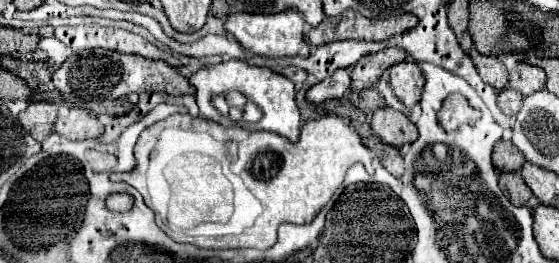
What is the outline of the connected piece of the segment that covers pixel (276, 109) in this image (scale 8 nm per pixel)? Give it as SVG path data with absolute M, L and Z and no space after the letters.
M226 60L226 62L214 64L210 68L198 70L196 74L190 76L190 84L196 88L196 102L198 102L200 114L204 118L214 120L222 126L232 126L234 122L220 116L218 110L212 106L212 96L238 90L240 94L246 96L246 100L254 102L262 110L262 118L258 122L246 124L248 130L268 130L268 132L274 132L274 134L288 138L290 142L298 142L298 138L300 138L300 110L298 110L296 98L294 98L294 94L296 94L294 84L286 76L280 76L268 68L250 66L244 60Z

